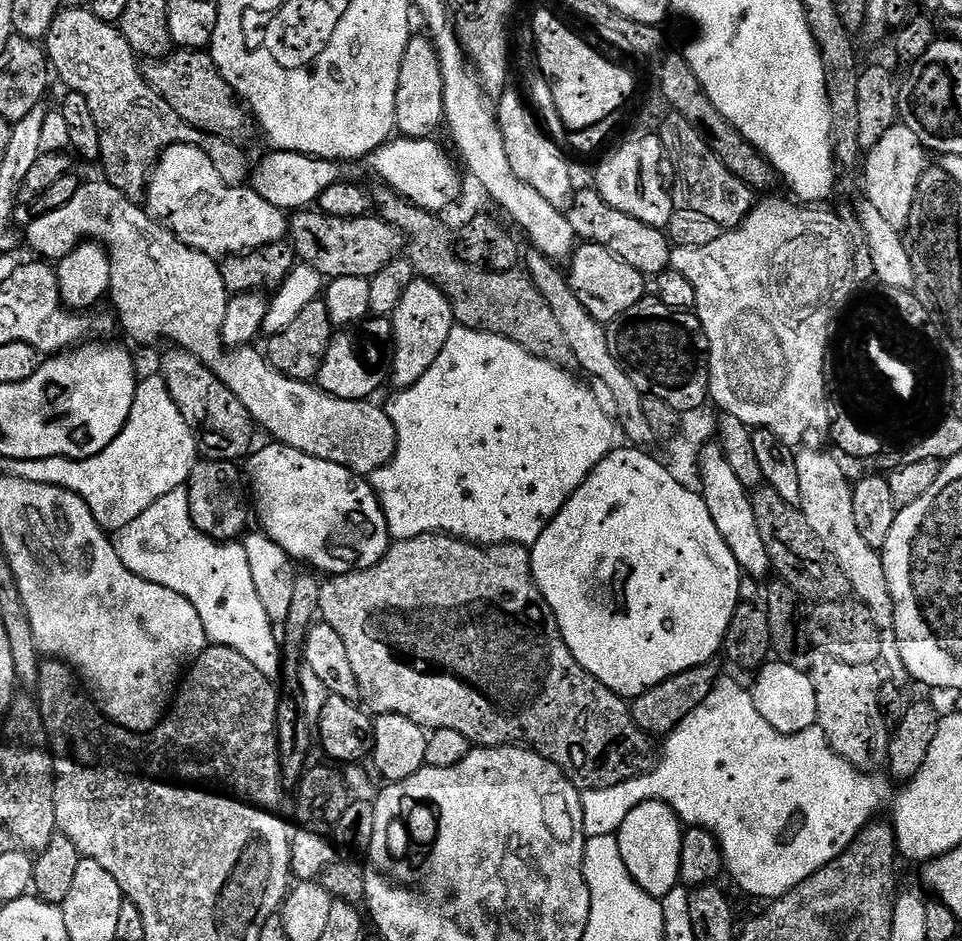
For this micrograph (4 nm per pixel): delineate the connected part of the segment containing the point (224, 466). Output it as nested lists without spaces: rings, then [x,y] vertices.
[[[204,458],[193,465],[186,485],[195,528],[220,543],[237,541],[248,528],[248,492],[243,475],[237,468],[239,470],[233,461]]]

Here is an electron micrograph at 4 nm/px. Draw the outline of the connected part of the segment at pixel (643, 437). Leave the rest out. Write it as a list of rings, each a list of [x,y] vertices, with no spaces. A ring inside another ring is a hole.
[[[532,250],[529,253],[528,265],[526,265],[528,277],[534,282],[534,286],[538,286],[542,298],[546,298],[547,304],[550,305],[550,311],[554,313],[554,319],[558,321],[562,334],[566,334],[566,342],[570,342],[570,350],[574,350],[577,365],[581,369],[584,367],[592,380],[603,382],[614,393],[616,405],[618,405],[615,419],[618,421],[619,431],[623,435],[625,432],[632,439],[629,441],[633,445],[648,446],[644,444],[653,443],[656,440],[656,435],[654,430],[650,430],[650,422],[646,422],[646,410],[642,410],[645,395],[638,390],[638,386],[634,386],[634,382],[630,382],[626,370],[622,370],[619,362],[610,354],[607,327],[598,323],[588,313],[586,306],[582,306],[582,302],[578,302],[578,296],[570,290],[567,275],[561,269],[559,272],[556,269],[559,267],[553,261],[541,252]]]

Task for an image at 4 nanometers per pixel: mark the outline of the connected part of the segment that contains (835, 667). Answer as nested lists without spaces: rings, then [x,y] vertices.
[[[821,651],[810,660],[816,695],[816,724],[826,734],[837,756],[869,774],[885,767],[890,739],[890,724],[880,707],[882,683],[879,671],[876,664],[854,666]]]

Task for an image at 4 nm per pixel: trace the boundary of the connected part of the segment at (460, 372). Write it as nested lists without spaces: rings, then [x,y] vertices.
[[[453,327],[450,338],[446,338],[446,346],[442,354],[414,382],[414,386],[401,388],[395,393],[386,411],[390,422],[394,422],[396,431],[396,453],[394,458],[386,466],[379,468],[374,476],[374,487],[377,498],[383,505],[385,520],[388,523],[388,532],[393,541],[409,540],[415,536],[421,536],[427,532],[439,532],[446,536],[454,536],[457,540],[467,540],[470,544],[522,544],[531,546],[537,538],[546,530],[549,522],[562,510],[562,506],[582,486],[584,479],[613,451],[617,443],[618,428],[613,417],[602,414],[598,402],[594,402],[594,394],[587,383],[579,384],[572,377],[571,371],[558,367],[556,364],[546,362],[537,356],[531,356],[522,346],[510,342],[501,336],[475,332],[469,328]]]

